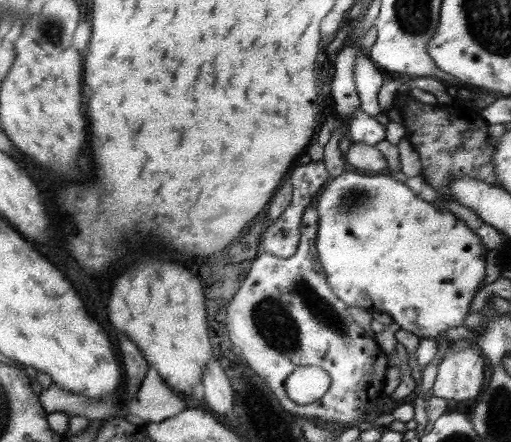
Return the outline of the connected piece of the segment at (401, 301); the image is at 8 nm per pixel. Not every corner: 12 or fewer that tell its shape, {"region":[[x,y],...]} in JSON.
{"region":[[389,172],[316,203],[348,306],[419,339],[463,325],[480,237]]}

